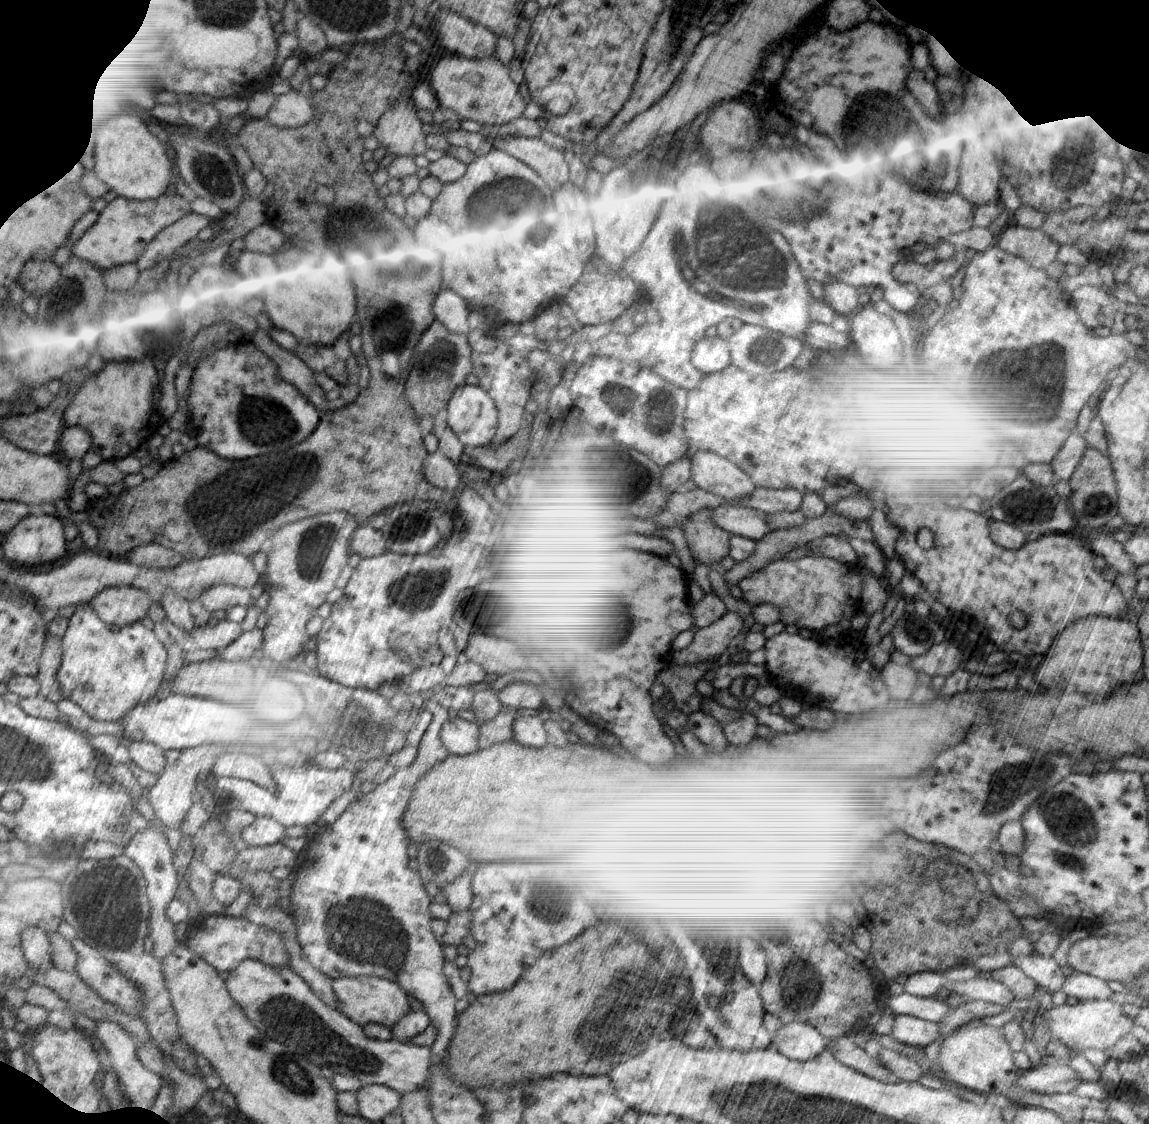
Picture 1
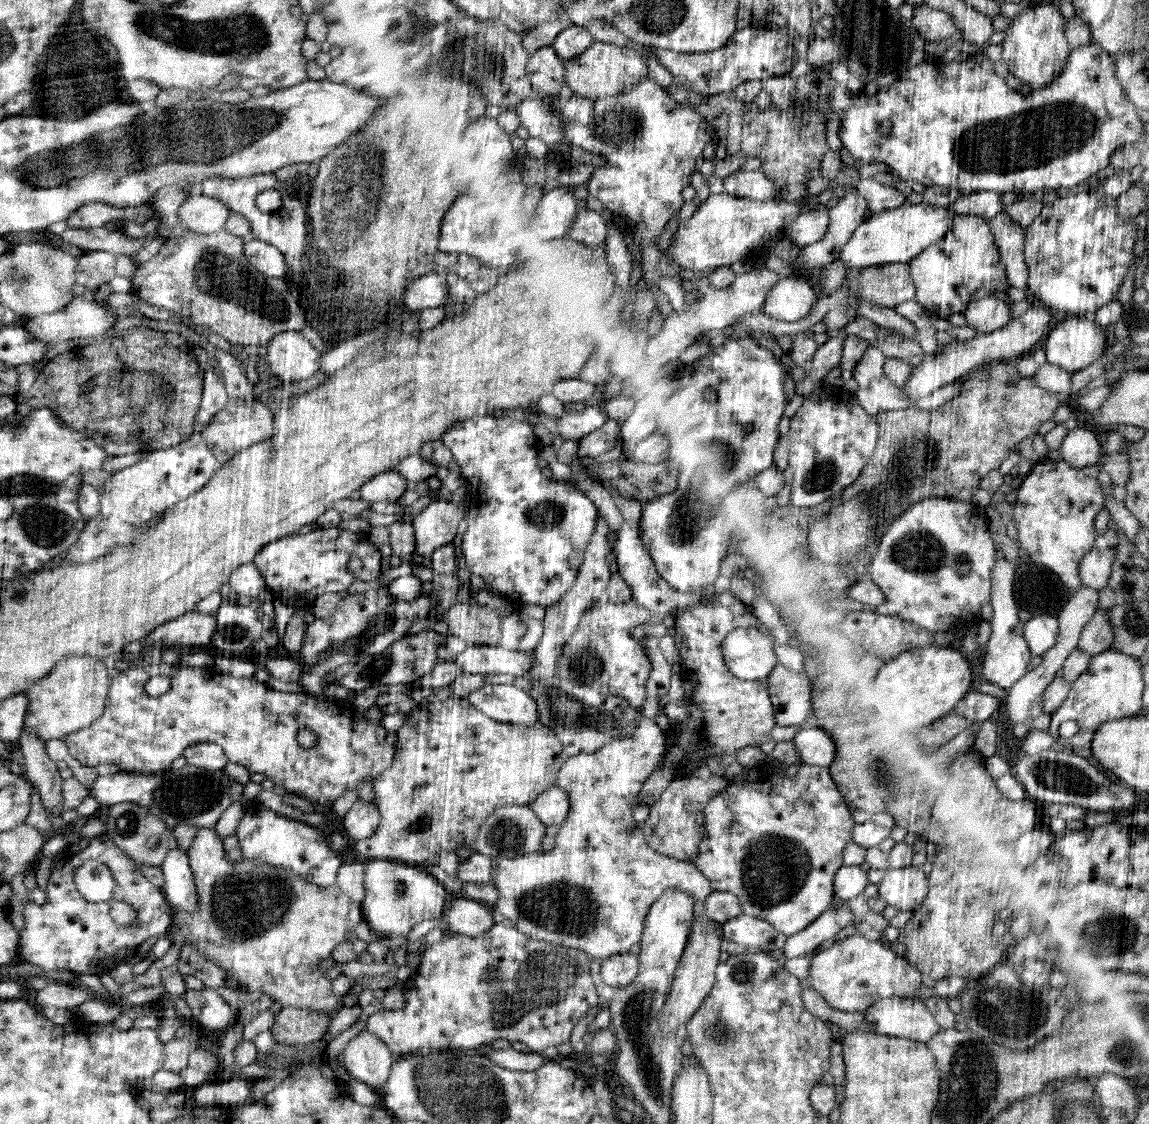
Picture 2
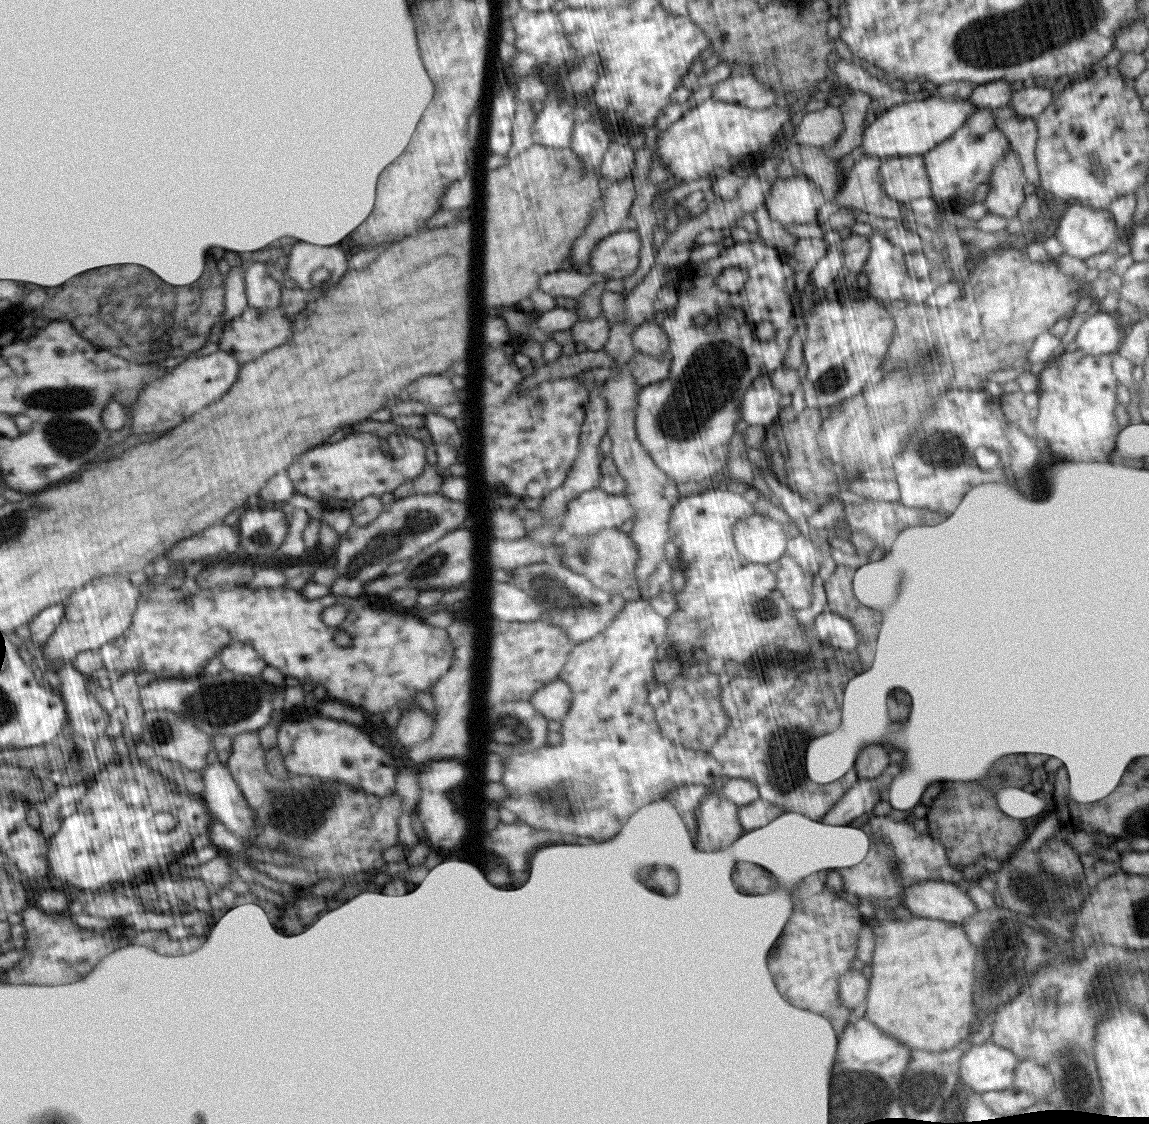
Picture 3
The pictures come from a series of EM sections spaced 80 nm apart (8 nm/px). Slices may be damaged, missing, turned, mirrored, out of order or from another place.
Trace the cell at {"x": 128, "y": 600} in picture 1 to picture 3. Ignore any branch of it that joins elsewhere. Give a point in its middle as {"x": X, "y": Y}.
{"x": 1007, "y": 184}

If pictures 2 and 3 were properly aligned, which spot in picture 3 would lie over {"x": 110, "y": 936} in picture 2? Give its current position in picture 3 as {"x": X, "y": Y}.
{"x": 152, "y": 846}

